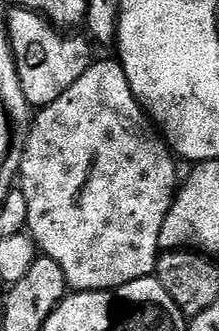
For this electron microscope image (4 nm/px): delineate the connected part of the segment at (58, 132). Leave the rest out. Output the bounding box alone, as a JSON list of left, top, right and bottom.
[20,58,180,291]

